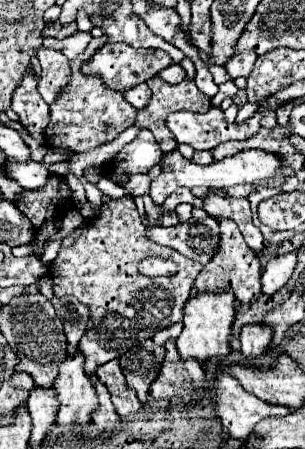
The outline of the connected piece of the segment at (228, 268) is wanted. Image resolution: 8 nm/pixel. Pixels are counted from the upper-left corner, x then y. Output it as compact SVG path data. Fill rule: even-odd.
M220 220L220 250L216 252L216 256L202 268L202 272L198 274L198 278L194 280L192 286L192 294L200 294L200 292L222 292L226 288L234 290L234 296L240 304L248 306L252 302L258 300L258 296L262 294L262 286L260 286L260 260L258 256L248 248L244 238L240 236L240 230L234 222L230 220Z

